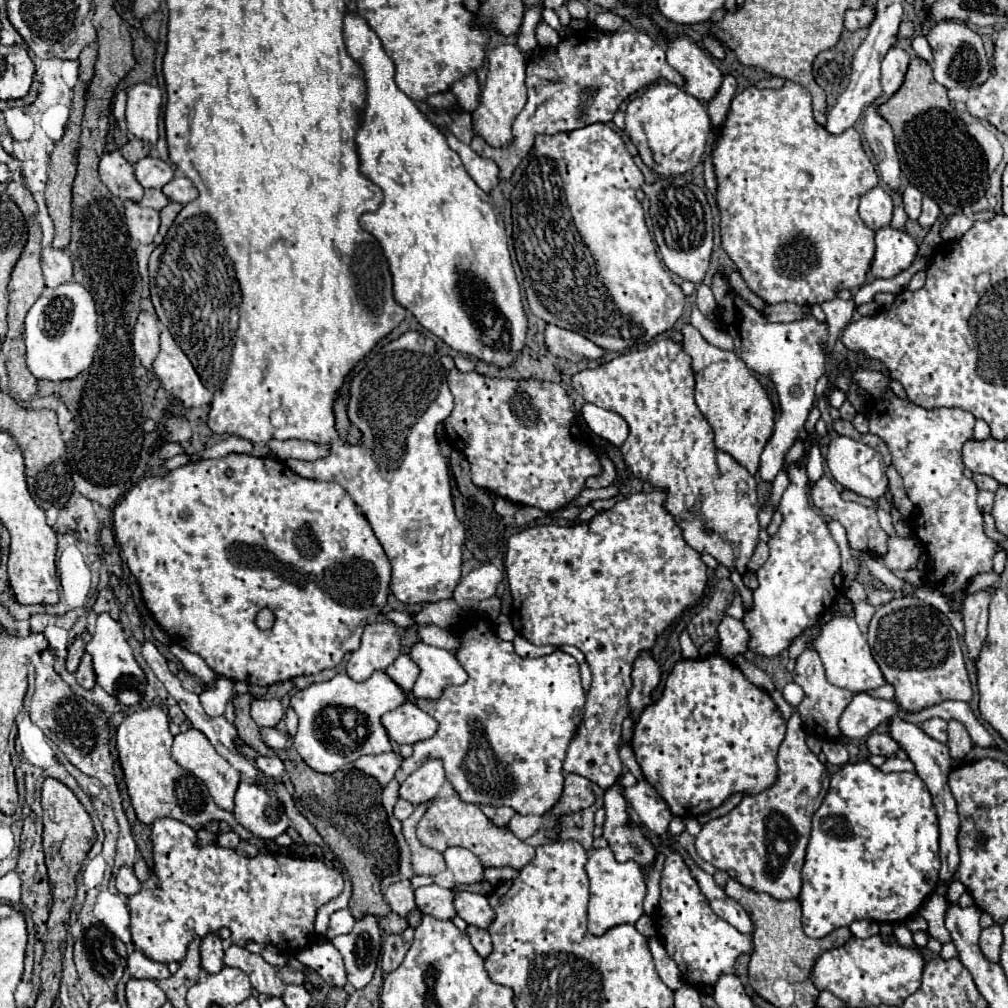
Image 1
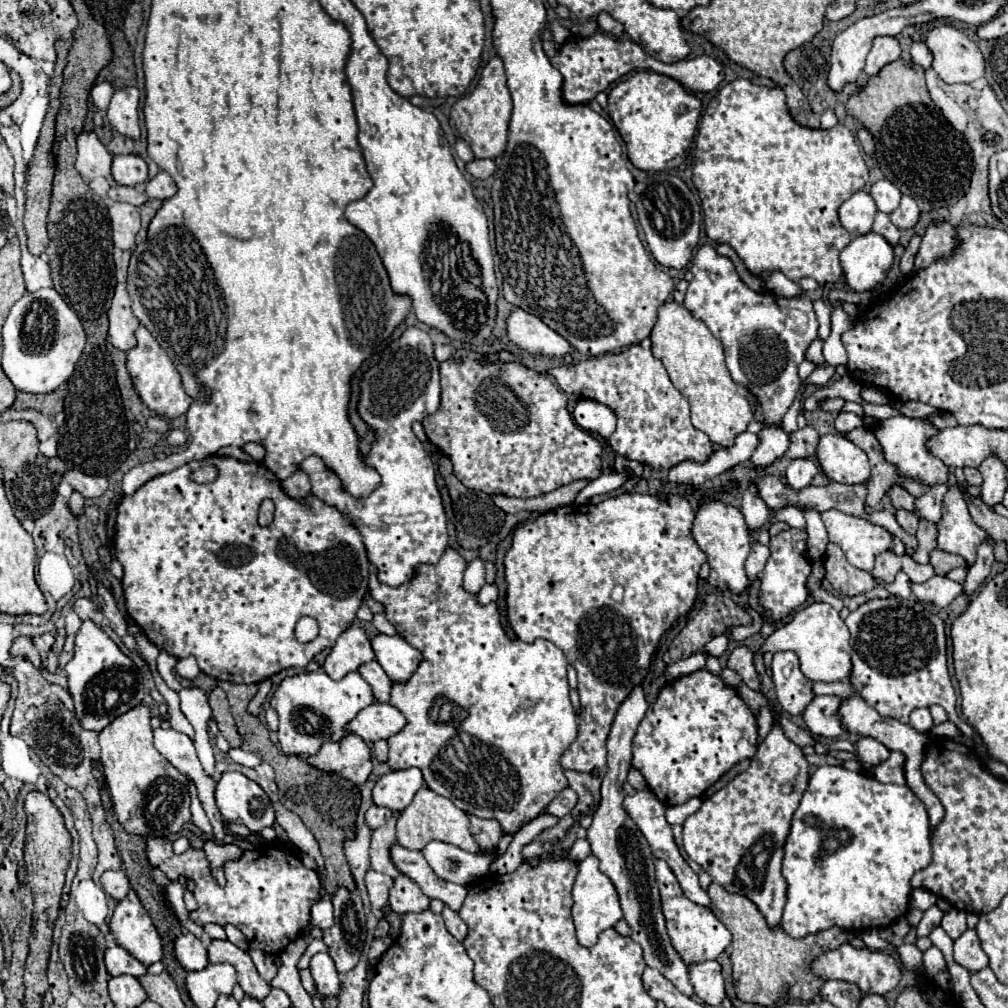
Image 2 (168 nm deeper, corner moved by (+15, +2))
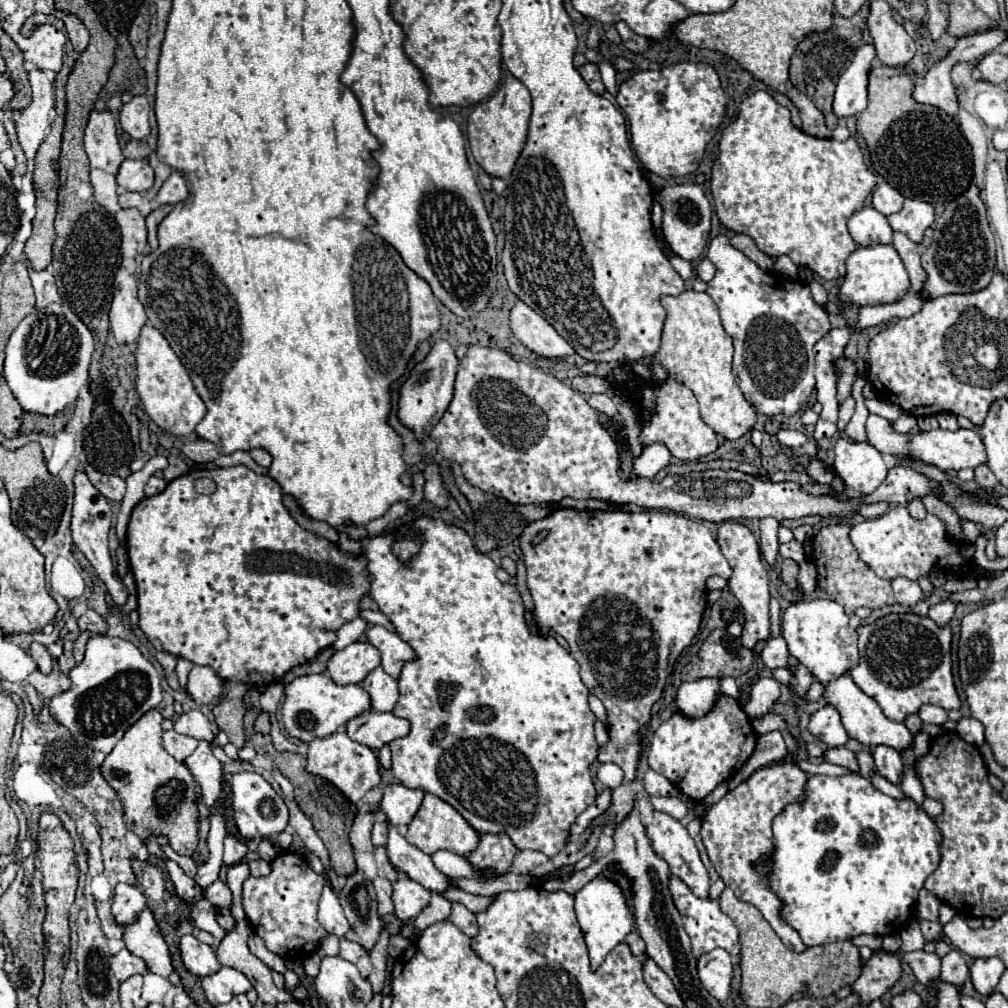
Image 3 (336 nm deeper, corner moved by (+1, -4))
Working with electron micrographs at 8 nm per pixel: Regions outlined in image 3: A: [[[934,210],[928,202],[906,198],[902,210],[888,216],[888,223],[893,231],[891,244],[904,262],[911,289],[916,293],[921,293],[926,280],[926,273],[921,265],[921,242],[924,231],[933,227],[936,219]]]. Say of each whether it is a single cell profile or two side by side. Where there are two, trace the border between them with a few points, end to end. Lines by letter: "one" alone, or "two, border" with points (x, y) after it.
A: two, border (893, 231), (902, 231), (920, 245)

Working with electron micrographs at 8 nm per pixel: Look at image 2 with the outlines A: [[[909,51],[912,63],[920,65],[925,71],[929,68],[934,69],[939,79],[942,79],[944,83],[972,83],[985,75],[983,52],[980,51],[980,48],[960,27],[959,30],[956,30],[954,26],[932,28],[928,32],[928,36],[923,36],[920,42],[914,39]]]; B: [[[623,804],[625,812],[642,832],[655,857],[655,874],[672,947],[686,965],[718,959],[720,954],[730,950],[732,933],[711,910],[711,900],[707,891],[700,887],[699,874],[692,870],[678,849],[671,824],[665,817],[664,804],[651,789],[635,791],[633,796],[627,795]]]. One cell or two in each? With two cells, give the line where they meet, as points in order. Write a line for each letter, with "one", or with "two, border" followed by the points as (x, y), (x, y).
A: two, border (923, 39), (932, 55), (931, 67)
B: two, border (655, 859), (661, 859), (670, 868), (679, 883), (681, 891), (689, 899), (710, 908)

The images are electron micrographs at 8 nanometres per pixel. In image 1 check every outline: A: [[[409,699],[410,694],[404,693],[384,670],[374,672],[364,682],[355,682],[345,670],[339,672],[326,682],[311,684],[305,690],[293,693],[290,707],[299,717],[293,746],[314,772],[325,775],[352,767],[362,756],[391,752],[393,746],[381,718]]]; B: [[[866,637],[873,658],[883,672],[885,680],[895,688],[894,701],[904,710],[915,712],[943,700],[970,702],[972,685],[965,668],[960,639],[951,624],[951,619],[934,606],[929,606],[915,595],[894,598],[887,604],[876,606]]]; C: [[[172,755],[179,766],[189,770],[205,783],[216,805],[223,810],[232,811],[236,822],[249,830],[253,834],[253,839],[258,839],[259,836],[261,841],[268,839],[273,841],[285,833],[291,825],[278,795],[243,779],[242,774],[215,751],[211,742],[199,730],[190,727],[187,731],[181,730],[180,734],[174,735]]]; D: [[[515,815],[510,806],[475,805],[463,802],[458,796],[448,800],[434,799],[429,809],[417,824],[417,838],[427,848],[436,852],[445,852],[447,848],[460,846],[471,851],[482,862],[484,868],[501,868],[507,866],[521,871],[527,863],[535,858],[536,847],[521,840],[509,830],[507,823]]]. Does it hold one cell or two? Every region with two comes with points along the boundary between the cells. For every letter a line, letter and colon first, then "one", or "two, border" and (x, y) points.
A: one
B: one
C: two, border (244, 779), (235, 790), (233, 810)
D: two, border (480, 805), (480, 809), (496, 825), (506, 827)

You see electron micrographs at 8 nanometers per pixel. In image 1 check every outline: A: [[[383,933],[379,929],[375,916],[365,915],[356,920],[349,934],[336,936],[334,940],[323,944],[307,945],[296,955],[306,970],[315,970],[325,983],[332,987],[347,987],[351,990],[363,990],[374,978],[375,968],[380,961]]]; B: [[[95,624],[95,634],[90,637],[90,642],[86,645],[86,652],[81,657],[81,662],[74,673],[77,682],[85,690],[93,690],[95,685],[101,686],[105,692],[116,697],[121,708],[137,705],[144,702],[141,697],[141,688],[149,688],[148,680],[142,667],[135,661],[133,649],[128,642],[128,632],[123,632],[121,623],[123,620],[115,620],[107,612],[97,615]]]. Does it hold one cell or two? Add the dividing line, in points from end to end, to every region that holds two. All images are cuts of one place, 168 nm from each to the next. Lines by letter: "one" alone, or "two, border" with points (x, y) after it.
A: two, border (331, 941), (330, 943), (342, 956), (348, 985)
B: two, border (86, 652), (91, 656), (91, 665), (94, 670), (96, 684)

